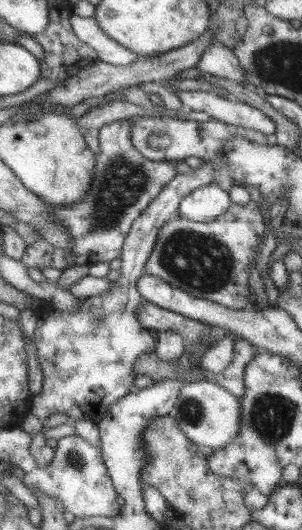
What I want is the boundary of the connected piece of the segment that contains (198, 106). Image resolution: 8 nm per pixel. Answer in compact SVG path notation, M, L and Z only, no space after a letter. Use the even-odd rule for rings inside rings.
M179 90L176 95L187 111L205 111L212 119L245 129L255 129L265 135L277 131L276 123L268 115L247 103L224 99L215 92Z

